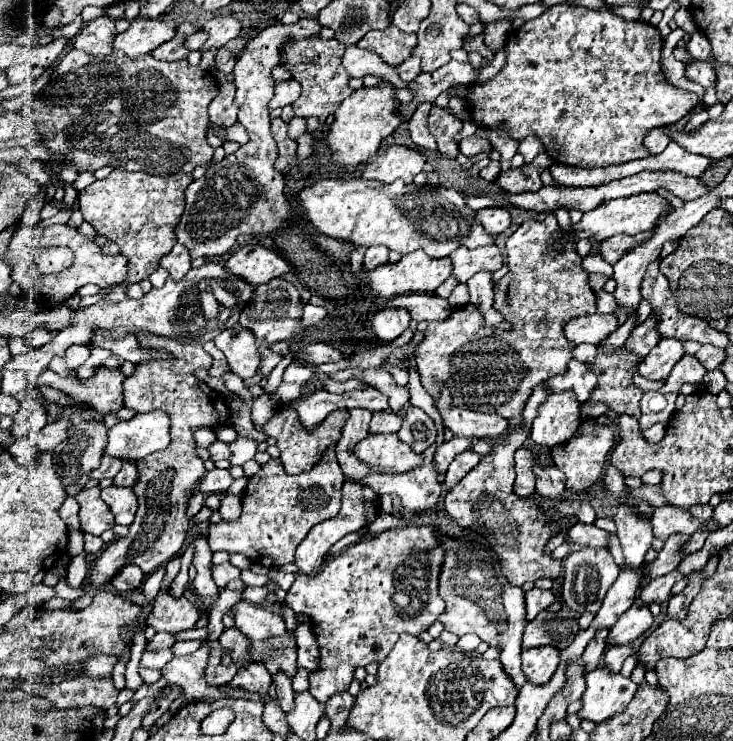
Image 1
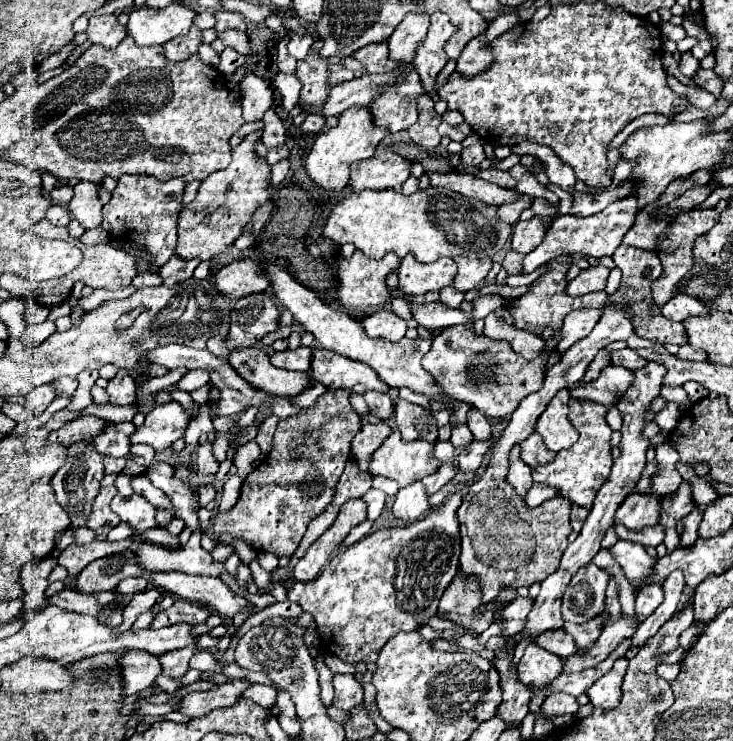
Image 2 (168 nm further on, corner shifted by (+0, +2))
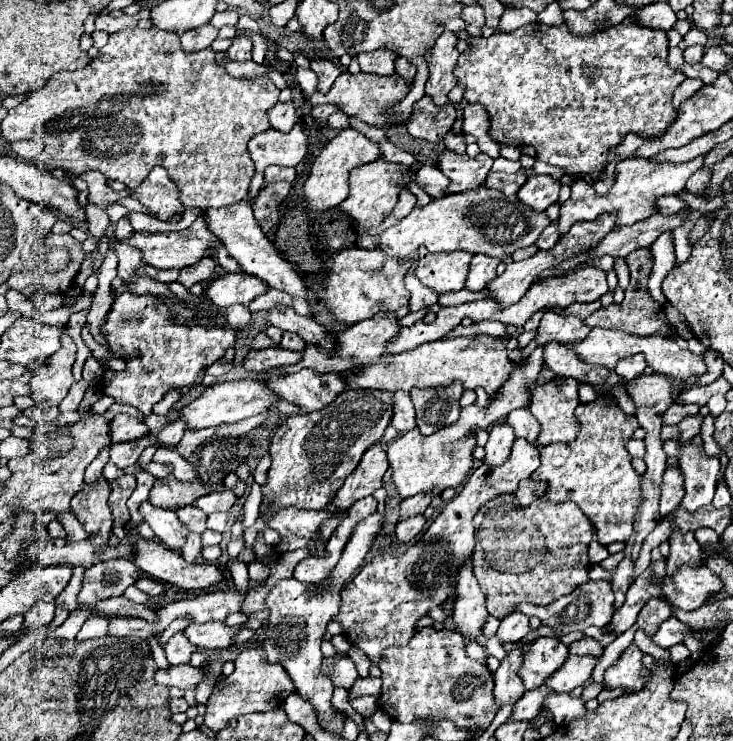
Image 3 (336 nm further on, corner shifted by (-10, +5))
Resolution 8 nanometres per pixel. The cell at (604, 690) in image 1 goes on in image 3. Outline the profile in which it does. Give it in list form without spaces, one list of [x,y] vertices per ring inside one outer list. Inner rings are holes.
[[[632,643],[604,673],[604,687],[606,689],[624,689],[626,693],[638,693],[644,687],[644,675],[646,667],[642,665],[642,651]]]

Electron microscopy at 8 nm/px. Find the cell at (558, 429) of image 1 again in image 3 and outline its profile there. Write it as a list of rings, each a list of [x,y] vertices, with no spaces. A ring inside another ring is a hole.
[[[566,379],[564,387],[550,381],[534,391],[530,411],[542,427],[536,441],[538,447],[578,437],[578,419],[574,417],[578,403],[578,381],[574,379]]]

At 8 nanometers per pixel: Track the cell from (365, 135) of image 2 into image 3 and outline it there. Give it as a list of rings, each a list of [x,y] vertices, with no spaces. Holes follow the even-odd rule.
[[[352,127],[340,131],[332,141],[328,141],[320,149],[318,157],[312,163],[310,175],[304,183],[304,203],[306,203],[306,207],[310,211],[326,211],[326,209],[342,203],[348,197],[348,189],[350,189],[348,173],[358,165],[376,161],[378,157],[382,157],[382,151],[380,151],[380,145],[376,141],[368,139],[366,135],[362,135],[360,131],[356,131]]]

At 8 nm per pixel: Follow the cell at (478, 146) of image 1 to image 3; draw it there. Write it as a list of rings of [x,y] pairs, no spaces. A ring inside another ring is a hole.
[[[444,151],[438,159],[438,169],[444,171],[444,175],[450,179],[450,193],[460,193],[466,189],[478,189],[488,171],[492,167],[492,157],[486,153],[478,153],[476,157],[468,155],[456,155],[452,151]]]

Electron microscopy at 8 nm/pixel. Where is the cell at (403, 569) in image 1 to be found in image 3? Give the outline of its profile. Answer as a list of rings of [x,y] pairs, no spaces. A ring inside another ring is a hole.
[[[516,439],[508,461],[490,467],[480,465],[464,487],[454,495],[446,507],[434,517],[428,531],[408,547],[406,553],[394,555],[386,549],[378,549],[370,563],[366,563],[340,591],[340,613],[336,621],[344,629],[344,637],[352,647],[358,647],[366,657],[378,665],[382,651],[390,645],[406,645],[414,633],[420,617],[428,615],[430,609],[442,605],[454,595],[454,573],[458,565],[472,557],[474,551],[474,529],[472,517],[480,505],[500,493],[514,493],[522,479],[528,479],[540,465],[538,447],[528,441]]]

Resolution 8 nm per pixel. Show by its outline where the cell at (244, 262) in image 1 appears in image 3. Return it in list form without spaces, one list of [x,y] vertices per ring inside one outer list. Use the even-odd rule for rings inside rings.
[[[228,273],[216,281],[212,281],[206,289],[208,297],[218,307],[228,307],[232,303],[248,305],[258,295],[264,295],[268,291],[268,285],[248,273]]]

